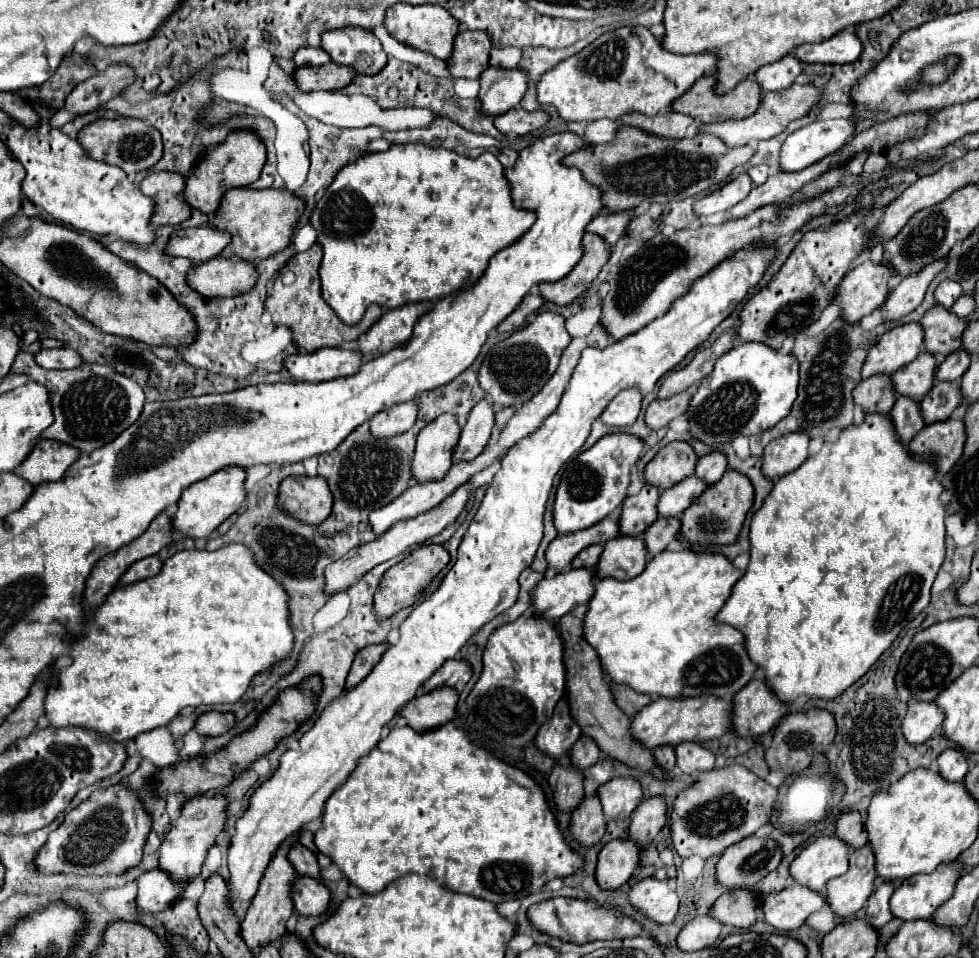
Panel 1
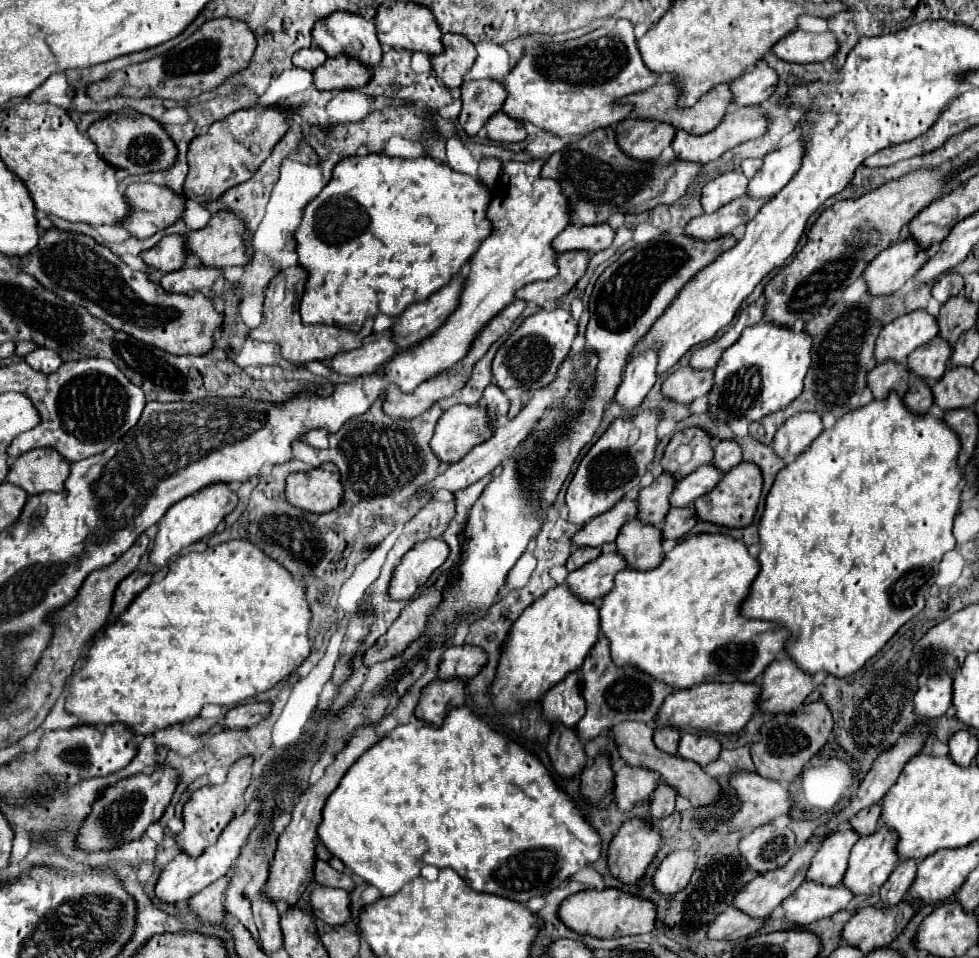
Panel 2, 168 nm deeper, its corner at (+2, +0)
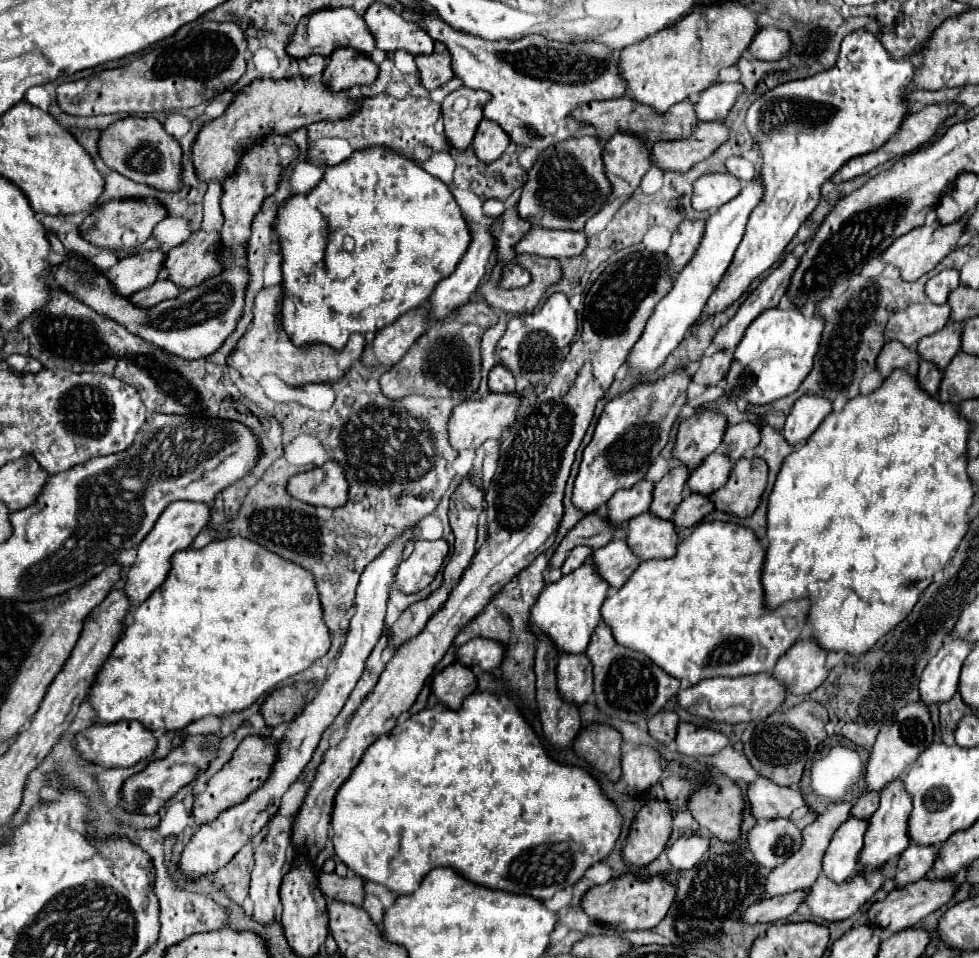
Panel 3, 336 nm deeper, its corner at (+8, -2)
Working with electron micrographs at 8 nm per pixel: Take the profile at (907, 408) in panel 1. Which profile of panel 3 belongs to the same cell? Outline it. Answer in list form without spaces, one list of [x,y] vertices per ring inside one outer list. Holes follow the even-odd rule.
[[[921,361],[921,363],[919,363],[917,383],[919,383],[919,387],[923,387],[923,391],[929,393],[931,397],[937,395],[941,377],[943,377],[943,373],[941,373],[933,363],[929,363],[929,361]]]

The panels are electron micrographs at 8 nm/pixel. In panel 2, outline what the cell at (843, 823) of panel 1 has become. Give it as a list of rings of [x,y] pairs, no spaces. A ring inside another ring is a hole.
[[[871,805],[867,809],[861,809],[849,823],[857,833],[871,835],[873,831],[877,831],[879,819],[881,819],[881,805]]]

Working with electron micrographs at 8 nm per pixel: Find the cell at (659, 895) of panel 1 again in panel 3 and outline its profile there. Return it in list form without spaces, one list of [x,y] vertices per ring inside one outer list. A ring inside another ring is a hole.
[[[695,833],[691,837],[679,837],[667,849],[667,857],[677,871],[687,871],[703,857],[707,849],[709,849],[709,837],[705,833]]]

